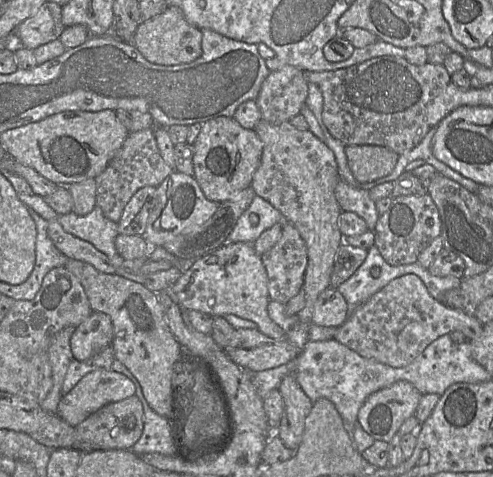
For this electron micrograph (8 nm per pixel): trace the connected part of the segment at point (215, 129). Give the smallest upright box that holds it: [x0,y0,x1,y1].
[193,117,263,201]

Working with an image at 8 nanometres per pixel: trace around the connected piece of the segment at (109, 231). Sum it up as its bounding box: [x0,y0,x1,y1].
[58,205,145,284]

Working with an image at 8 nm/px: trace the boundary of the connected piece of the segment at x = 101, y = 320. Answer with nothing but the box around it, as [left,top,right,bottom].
[70,311,114,361]

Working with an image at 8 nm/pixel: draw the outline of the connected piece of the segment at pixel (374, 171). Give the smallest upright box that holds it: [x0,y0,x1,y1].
[345,145,399,183]

